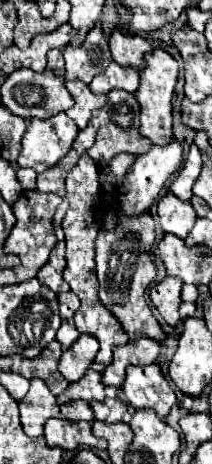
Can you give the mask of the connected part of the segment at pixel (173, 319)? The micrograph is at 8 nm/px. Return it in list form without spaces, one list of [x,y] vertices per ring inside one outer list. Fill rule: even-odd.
[[[166,277],[164,281],[156,283],[150,289],[150,299],[152,299],[154,307],[164,317],[164,321],[172,327],[178,325],[178,321],[180,321],[180,315],[178,315],[180,289],[182,289],[182,281],[176,277]]]

